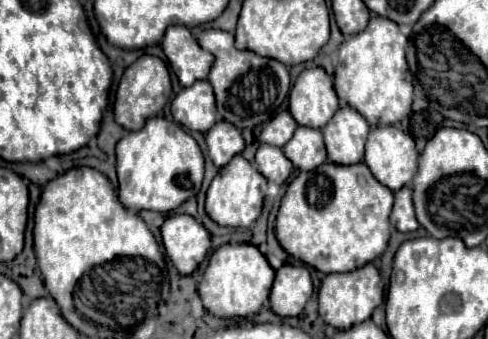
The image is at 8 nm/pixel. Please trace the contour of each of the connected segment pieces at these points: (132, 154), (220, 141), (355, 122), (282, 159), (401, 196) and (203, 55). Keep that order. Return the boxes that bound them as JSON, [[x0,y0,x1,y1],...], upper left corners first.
[[117,116,205,212],[205,120,245,168],[321,106,369,164],[255,144,293,184],[391,186,419,232],[161,26,215,86]]

